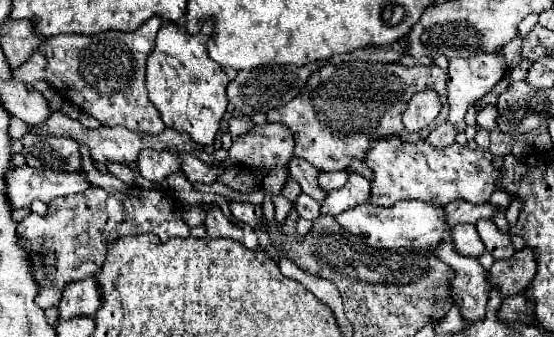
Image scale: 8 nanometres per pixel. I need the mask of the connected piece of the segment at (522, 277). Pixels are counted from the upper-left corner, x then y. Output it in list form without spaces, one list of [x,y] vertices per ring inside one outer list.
[[[523,249],[515,253],[511,259],[495,261],[489,269],[489,285],[491,289],[497,287],[501,297],[513,297],[517,293],[523,293],[525,287],[535,277],[535,255],[531,249]]]

